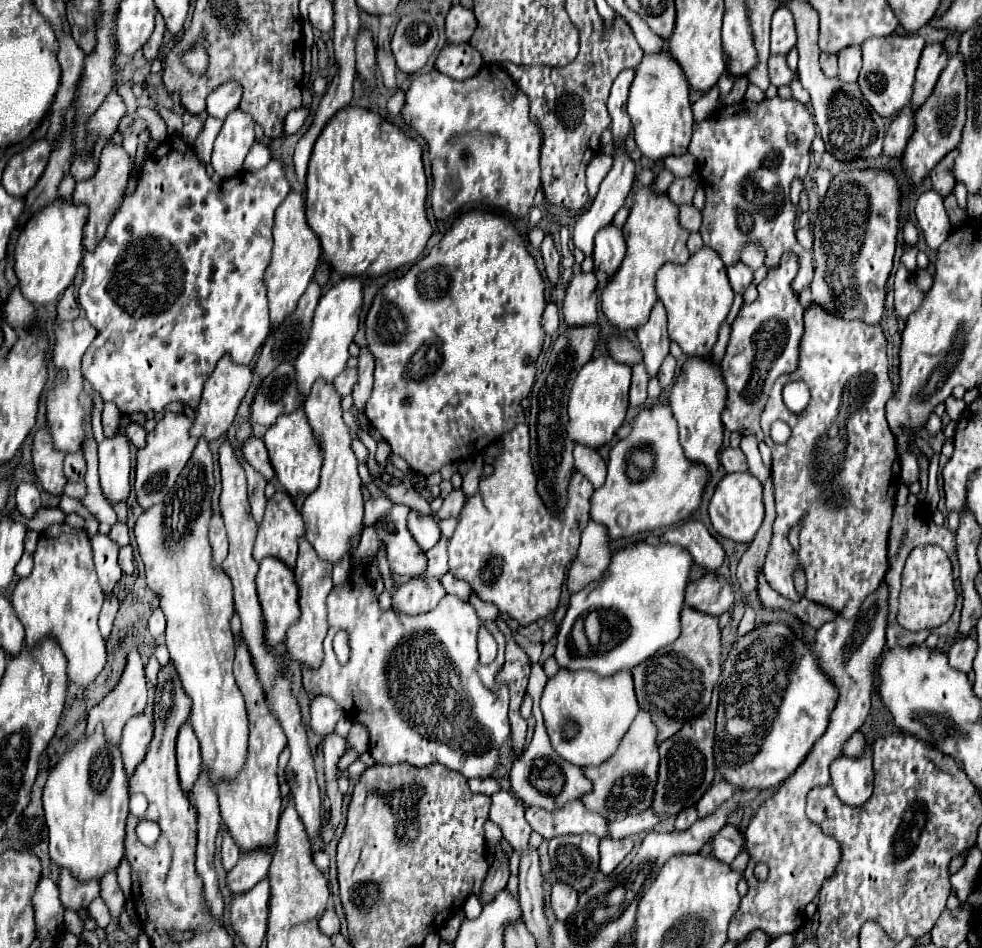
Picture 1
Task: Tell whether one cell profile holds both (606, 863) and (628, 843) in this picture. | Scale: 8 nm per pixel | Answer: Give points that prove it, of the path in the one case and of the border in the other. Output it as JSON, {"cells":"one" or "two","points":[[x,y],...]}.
{"cells":"one","points":[[618,854]]}

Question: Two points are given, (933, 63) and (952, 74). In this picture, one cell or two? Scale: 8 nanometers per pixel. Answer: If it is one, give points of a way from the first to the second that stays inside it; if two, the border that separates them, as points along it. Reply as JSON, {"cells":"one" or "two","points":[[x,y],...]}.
{"cells":"two","points":[[915,111],[924,104],[934,91],[938,78],[948,63],[950,55]]}

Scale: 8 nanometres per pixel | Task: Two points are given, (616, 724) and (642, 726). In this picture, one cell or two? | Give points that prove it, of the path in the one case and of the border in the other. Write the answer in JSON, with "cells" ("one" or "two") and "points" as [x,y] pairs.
{"cells":"two","points":[[583,769],[588,766],[599,766],[614,755],[624,734],[628,731],[628,728],[630,728],[641,709]]}

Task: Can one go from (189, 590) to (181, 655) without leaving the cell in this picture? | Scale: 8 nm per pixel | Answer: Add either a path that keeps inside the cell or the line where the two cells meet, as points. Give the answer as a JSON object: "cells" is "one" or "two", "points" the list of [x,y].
{"cells":"one","points":[[190,623]]}

